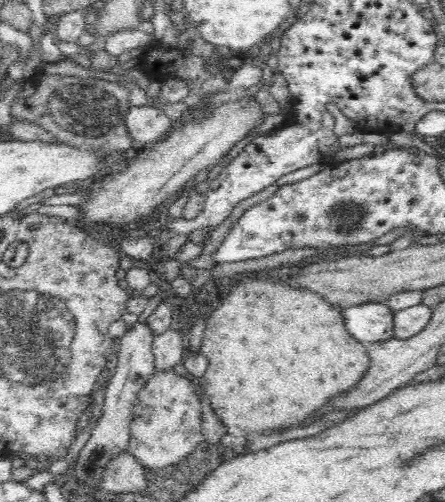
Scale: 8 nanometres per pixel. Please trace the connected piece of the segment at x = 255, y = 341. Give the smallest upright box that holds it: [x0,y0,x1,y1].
[198,274,370,438]

